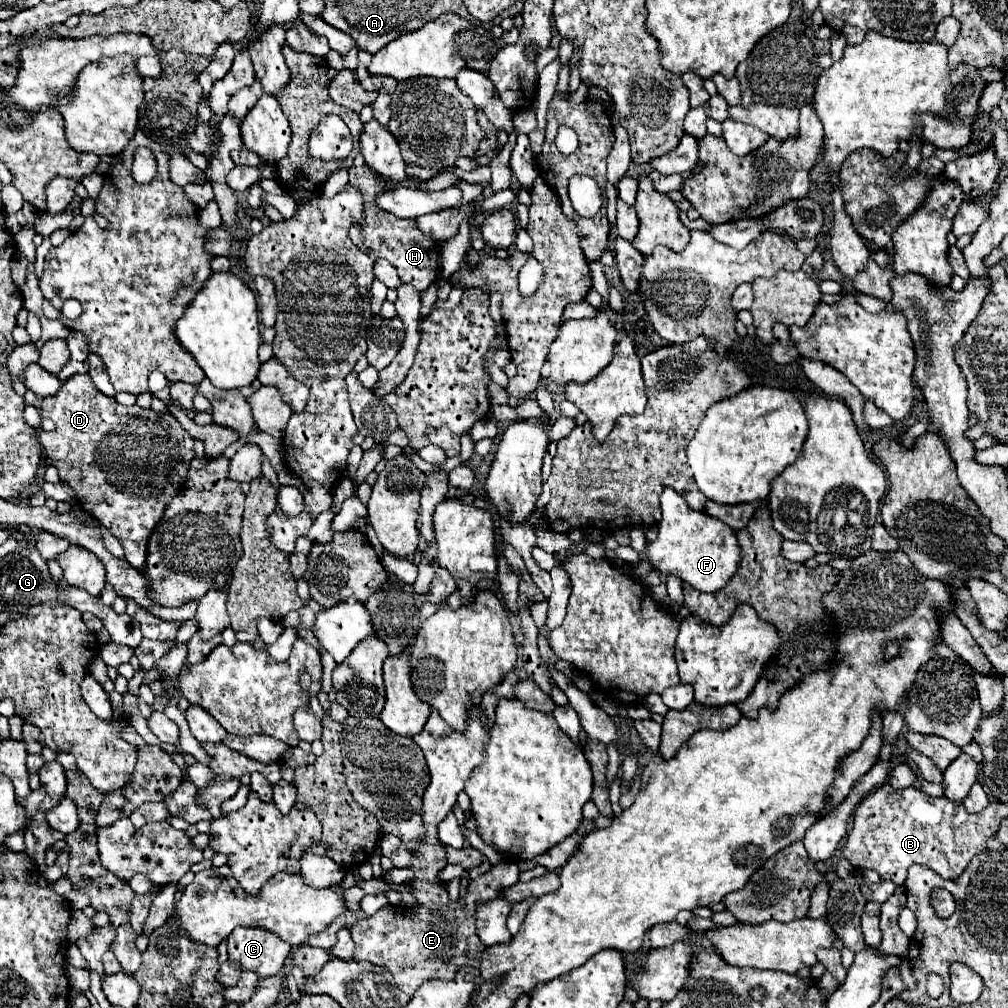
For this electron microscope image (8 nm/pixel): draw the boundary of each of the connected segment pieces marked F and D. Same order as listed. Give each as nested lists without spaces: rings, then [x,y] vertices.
[[[671,487],[663,489],[661,493],[661,511],[663,519],[659,523],[657,539],[647,543],[641,559],[649,561],[659,573],[675,575],[701,593],[715,593],[723,589],[735,575],[741,559],[735,531],[719,519],[703,515],[703,511],[693,511]]]
[[[87,373],[73,375],[61,385],[55,397],[41,399],[41,417],[49,417],[55,423],[55,431],[39,433],[39,443],[45,447],[49,459],[55,461],[61,481],[71,485],[81,509],[99,519],[119,539],[129,565],[143,569],[147,557],[147,537],[163,517],[167,501],[171,501],[183,487],[189,461],[195,457],[189,433],[171,413],[155,413],[153,409],[141,409],[137,405],[125,407],[115,399],[105,397],[91,383]]]

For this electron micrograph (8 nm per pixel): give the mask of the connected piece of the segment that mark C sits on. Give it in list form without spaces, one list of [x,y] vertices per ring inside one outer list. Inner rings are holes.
[[[239,927],[227,937],[229,961],[243,971],[253,971],[259,977],[271,977],[285,965],[291,945],[271,935],[265,929]]]

